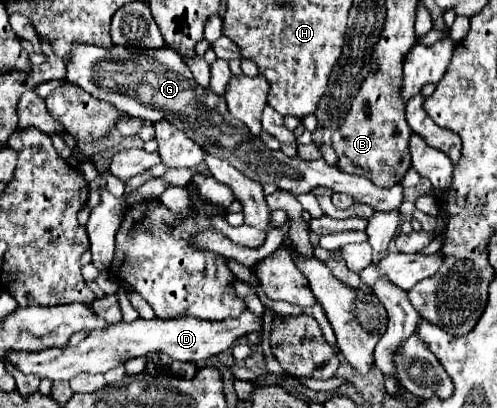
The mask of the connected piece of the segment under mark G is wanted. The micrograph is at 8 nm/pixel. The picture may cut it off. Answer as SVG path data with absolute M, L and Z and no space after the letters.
M75 44L71 56L67 58L67 80L87 90L95 98L111 102L117 110L133 118L147 122L167 118L205 152L229 160L229 164L259 184L275 184L277 188L289 190L291 194L305 194L315 186L327 186L333 192L345 192L353 196L357 202L367 204L377 212L391 212L401 206L403 188L399 184L391 188L379 188L363 176L351 176L341 172L337 166L325 164L325 160L303 162L299 158L285 156L281 150L267 150L259 136L253 136L247 126L243 126L243 122L231 116L223 96L213 94L211 90L193 82L185 62L169 46L159 50L129 50L125 46L101 48Z

